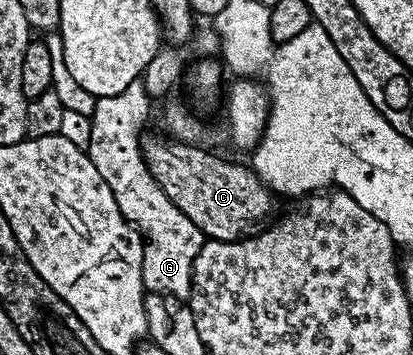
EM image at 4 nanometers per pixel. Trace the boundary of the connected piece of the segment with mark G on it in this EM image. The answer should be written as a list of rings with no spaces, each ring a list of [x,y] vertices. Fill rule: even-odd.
[[[139,80],[128,84],[120,96],[104,96],[93,103],[94,115],[90,118],[90,143],[84,149],[90,155],[105,183],[112,188],[116,204],[126,221],[143,236],[142,279],[147,291],[156,294],[171,294],[173,298],[189,299],[194,287],[194,261],[202,246],[208,241],[196,224],[164,196],[160,184],[148,172],[142,158],[140,135],[147,129],[152,100]]]

